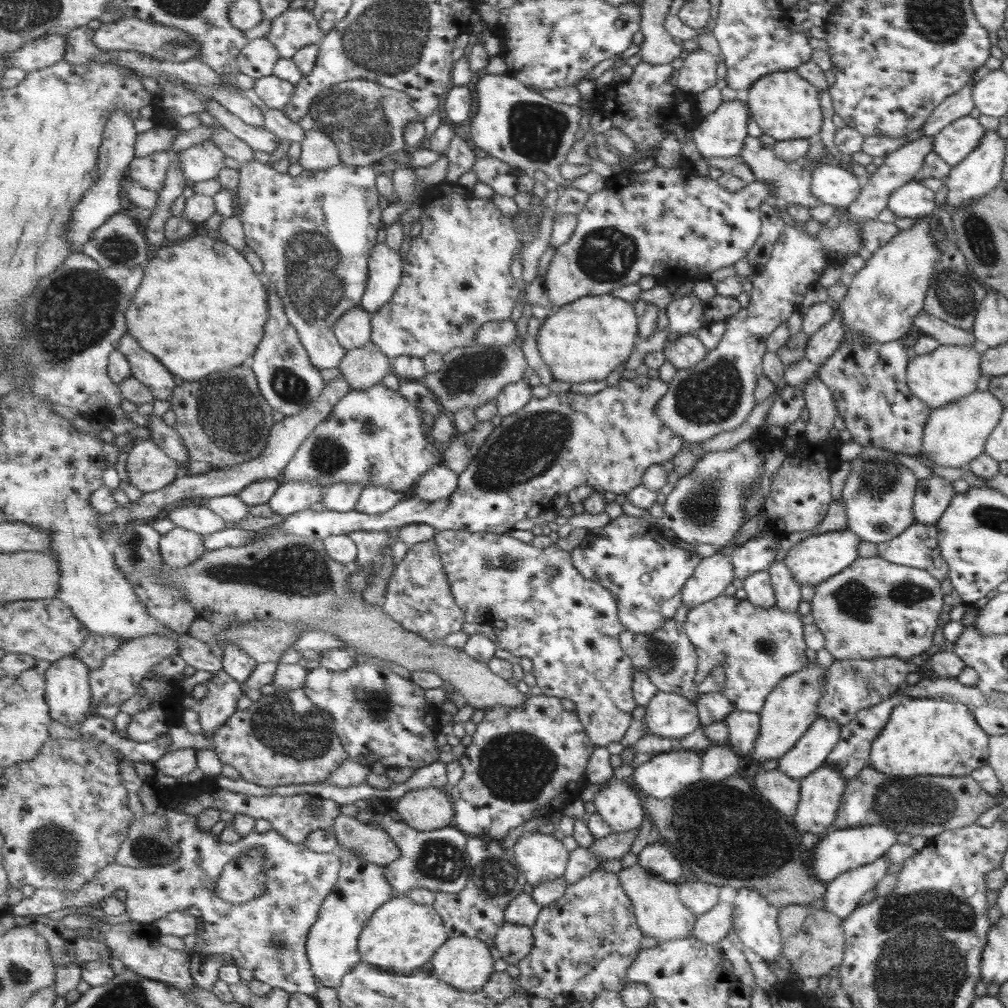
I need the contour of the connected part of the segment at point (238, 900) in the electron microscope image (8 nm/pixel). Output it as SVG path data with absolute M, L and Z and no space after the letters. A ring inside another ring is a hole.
M255 847L233 859L224 868L216 895L231 904L247 904L266 891L266 851Z

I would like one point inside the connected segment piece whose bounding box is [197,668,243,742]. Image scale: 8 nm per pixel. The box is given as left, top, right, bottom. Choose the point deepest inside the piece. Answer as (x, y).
(220, 702)

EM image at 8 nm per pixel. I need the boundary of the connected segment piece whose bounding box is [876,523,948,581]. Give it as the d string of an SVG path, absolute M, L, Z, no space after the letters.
M911 524L895 538L877 543L876 550L877 556L887 562L918 568L928 572L935 580L946 578L948 568L936 547L934 526Z

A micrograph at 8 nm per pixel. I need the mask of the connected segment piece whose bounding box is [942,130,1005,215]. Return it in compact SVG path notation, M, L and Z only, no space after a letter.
M986 130L979 139L977 146L961 162L950 167L949 174L942 180L947 186L945 210L950 215L961 205L988 193L1002 179L1004 165L1004 140L996 131Z

